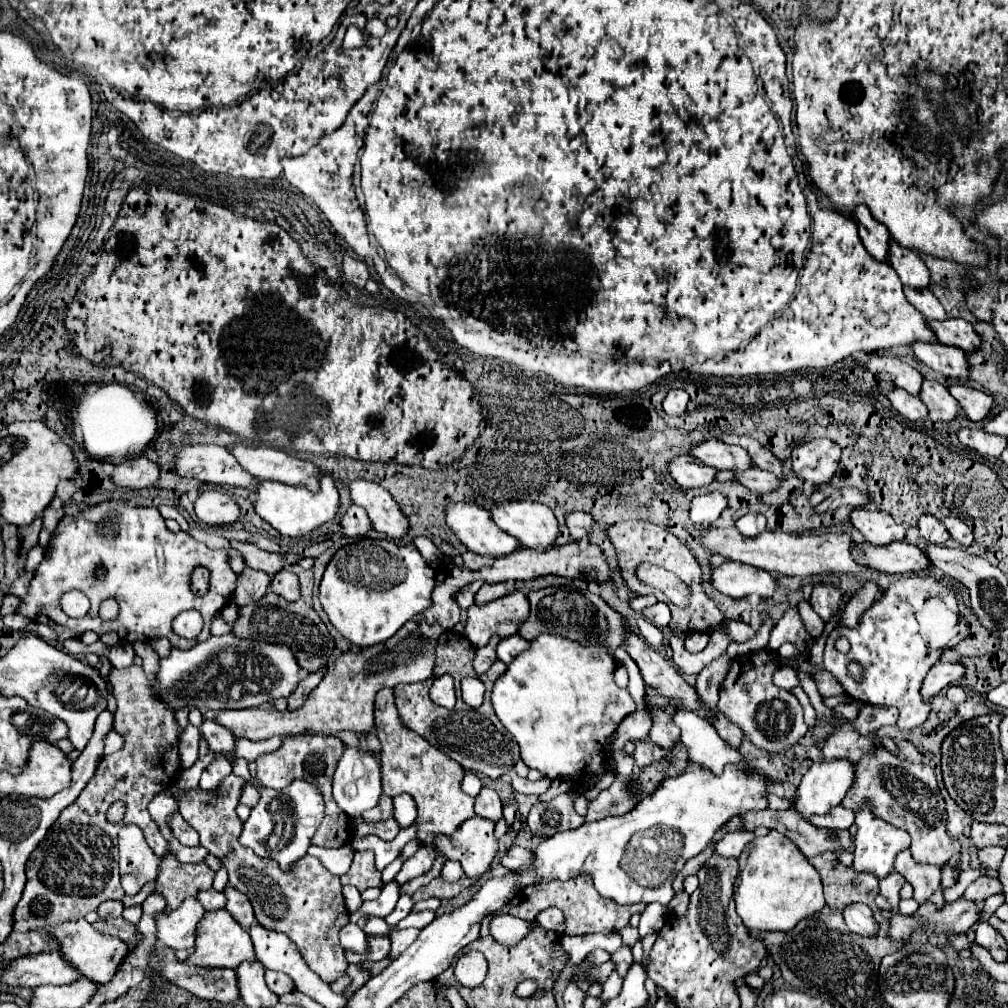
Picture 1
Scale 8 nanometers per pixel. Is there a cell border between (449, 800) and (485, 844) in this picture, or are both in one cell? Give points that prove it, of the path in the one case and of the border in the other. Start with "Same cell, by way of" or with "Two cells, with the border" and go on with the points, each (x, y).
Two cells, with the border (430, 845), (431, 838), (439, 834), (453, 835), (454, 831), (464, 821), (476, 816)

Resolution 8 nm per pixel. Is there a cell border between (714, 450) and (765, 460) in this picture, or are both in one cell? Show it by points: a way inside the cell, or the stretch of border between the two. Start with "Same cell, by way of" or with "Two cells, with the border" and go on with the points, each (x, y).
Two cells, with the border (719, 439), (727, 444), (736, 444), (748, 450), (755, 466)

